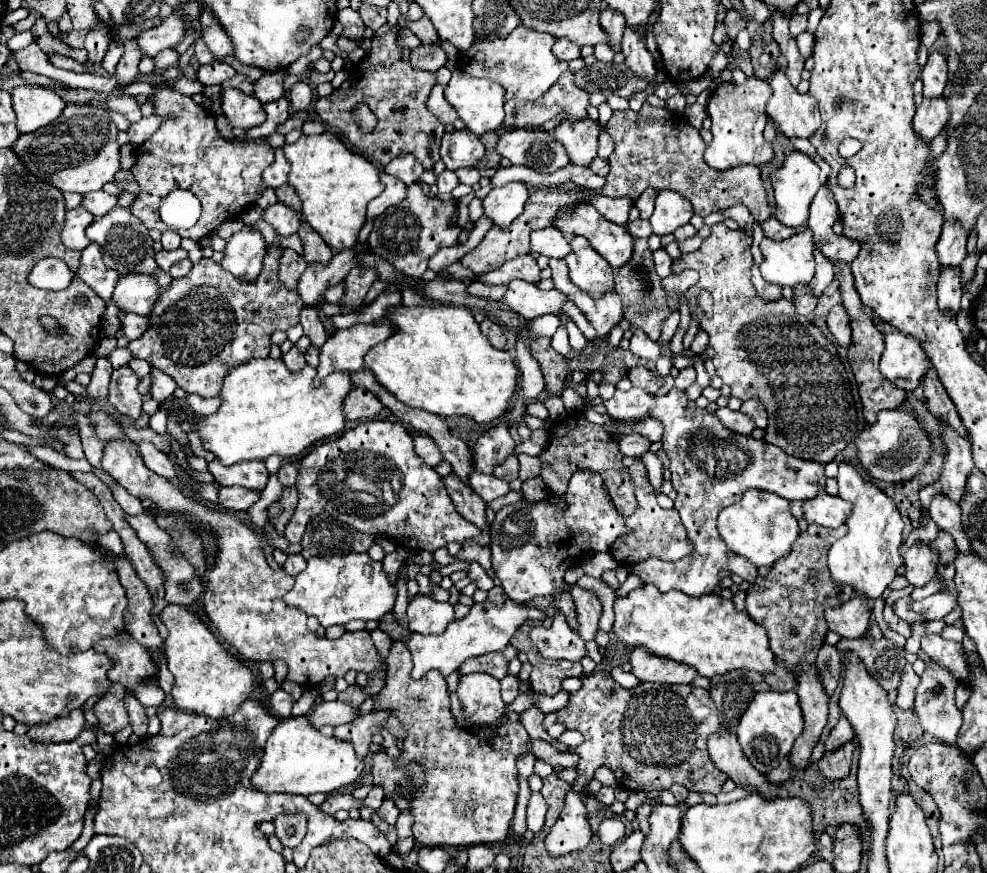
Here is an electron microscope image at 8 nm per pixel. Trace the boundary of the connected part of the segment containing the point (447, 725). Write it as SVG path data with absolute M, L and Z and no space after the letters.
M402 640L392 642L390 654L386 658L388 674L386 686L378 694L376 708L388 708L392 714L408 728L408 738L404 740L404 752L398 752L396 742L390 734L384 734L383 742L379 746L370 745L372 752L383 752L388 756L400 758L400 766L406 766L410 758L416 758L426 768L426 782L412 802L414 814L414 840L420 848L436 848L436 846L474 846L474 844L496 844L504 842L510 834L510 822L516 806L518 782L516 782L516 758L528 752L526 742L530 740L528 732L520 722L506 722L502 726L490 726L486 730L464 730L454 726L450 714L450 694L446 688L446 680L440 678L438 670L430 670L424 678L414 680L410 676L412 670L412 656L410 650Z

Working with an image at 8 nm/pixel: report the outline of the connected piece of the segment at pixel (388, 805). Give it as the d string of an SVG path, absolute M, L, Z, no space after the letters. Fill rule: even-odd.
M384 798L382 806L380 806L376 812L378 812L378 816L380 816L384 822L388 822L388 824L396 824L396 818L398 818L398 814L400 814L400 810L396 808L396 804L394 804L392 800L388 800L388 798Z

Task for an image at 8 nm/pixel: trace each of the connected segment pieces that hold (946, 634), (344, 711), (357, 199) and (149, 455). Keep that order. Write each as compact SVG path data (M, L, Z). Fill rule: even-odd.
M956 624L948 625L941 633L941 636L947 640L953 640L959 643L963 642L965 632L962 627Z
M322 702L312 714L308 714L306 718L312 722L314 728L322 728L326 724L330 726L340 726L340 724L348 724L358 716L358 708L354 708L348 702Z
M324 132L320 136L302 134L294 144L284 146L284 154L292 164L288 182L296 188L302 200L302 214L306 222L332 250L354 248L358 232L366 222L366 206L384 188L378 168L364 156L350 152L332 132Z
M138 442L138 450L140 450L142 458L144 458L144 464L152 472L164 476L166 480L176 480L180 476L178 466L166 454L162 454L160 450L156 450L154 444L150 444L150 442Z

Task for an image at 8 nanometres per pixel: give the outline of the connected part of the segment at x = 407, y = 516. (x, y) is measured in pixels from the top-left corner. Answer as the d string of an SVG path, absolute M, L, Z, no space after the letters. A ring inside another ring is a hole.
M362 422L356 430L350 428L336 440L318 444L300 458L296 492L298 504L284 532L290 544L300 544L306 522L322 510L360 532L390 536L410 550L434 552L452 540L462 544L468 538L482 546L490 542L488 532L480 532L456 512L440 474L422 462L414 452L412 434L398 422Z

